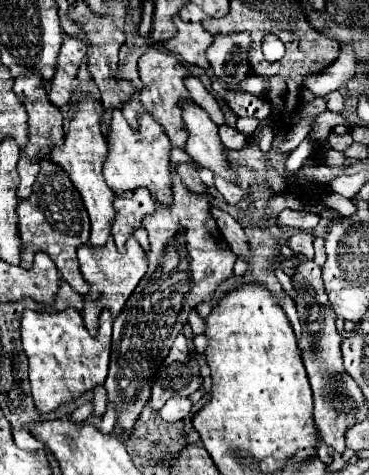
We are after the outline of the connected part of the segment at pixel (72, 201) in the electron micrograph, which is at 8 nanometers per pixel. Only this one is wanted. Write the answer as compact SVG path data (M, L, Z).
M49 157L41 159L41 171L33 183L33 193L27 199L21 199L17 205L17 229L21 239L21 265L31 265L31 257L35 251L43 249L49 253L53 263L57 265L61 277L81 295L89 291L89 283L83 281L77 263L77 247L89 241L89 215L77 193L75 185L71 183L67 171L53 163Z

